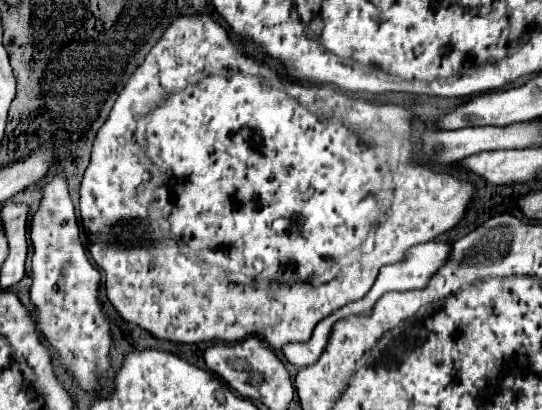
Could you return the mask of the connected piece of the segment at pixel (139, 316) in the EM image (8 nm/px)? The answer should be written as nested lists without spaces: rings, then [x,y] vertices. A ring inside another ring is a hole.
[[[180,16],[180,18],[176,18],[172,24],[170,24],[170,28],[164,32],[164,36],[162,36],[162,40],[148,52],[148,56],[146,56],[146,60],[136,68],[136,72],[132,74],[132,78],[128,80],[128,84],[126,84],[126,88],[122,90],[118,96],[118,102],[112,106],[112,112],[110,112],[110,116],[108,116],[108,120],[102,124],[102,128],[98,130],[98,134],[96,134],[96,140],[94,140],[94,148],[92,148],[92,158],[90,158],[90,164],[88,164],[88,168],[86,168],[86,172],[84,172],[84,178],[82,178],[82,184],[80,184],[80,216],[82,216],[82,226],[84,226],[84,232],[88,234],[88,250],[90,250],[90,254],[92,254],[92,258],[94,258],[94,262],[98,264],[98,268],[100,270],[104,270],[106,272],[106,292],[108,292],[108,300],[112,302],[112,306],[120,312],[120,316],[126,320],[126,322],[132,322],[132,324],[138,324],[138,326],[142,326],[144,330],[148,330],[150,334],[154,334],[154,336],[158,336],[158,338],[166,338],[166,340],[172,340],[172,342],[186,342],[186,344],[196,344],[196,342],[208,342],[208,340],[222,340],[222,342],[240,342],[240,340],[244,340],[244,338],[248,338],[248,336],[258,336],[258,338],[262,338],[270,348],[282,348],[286,342],[306,342],[310,336],[312,336],[312,330],[314,330],[314,326],[322,320],[322,318],[326,318],[330,312],[334,312],[334,310],[338,310],[338,308],[342,308],[344,304],[348,304],[348,302],[354,302],[354,300],[358,300],[358,298],[362,298],[362,296],[366,296],[366,292],[372,288],[372,284],[374,284],[374,280],[376,280],[376,276],[378,276],[378,270],[380,270],[380,266],[384,266],[384,264],[394,264],[394,262],[400,262],[402,260],[402,256],[404,256],[404,250],[406,248],[410,248],[410,246],[416,246],[416,244],[422,244],[422,242],[428,242],[428,240],[432,240],[434,236],[438,236],[438,234],[442,234],[442,232],[446,232],[446,230],[450,230],[450,228],[454,228],[458,222],[460,222],[460,218],[464,216],[464,210],[466,210],[466,206],[468,206],[468,202],[470,202],[470,198],[472,198],[472,190],[474,190],[474,186],[472,184],[468,184],[468,182],[462,182],[462,180],[458,180],[456,176],[452,176],[452,174],[436,174],[436,172],[432,172],[428,166],[412,166],[412,152],[410,152],[410,140],[408,140],[408,130],[410,130],[410,124],[406,122],[408,120],[408,112],[404,110],[404,108],[400,108],[400,105],[394,104],[377,104],[371,101],[367,101],[359,98],[348,98],[346,94],[342,94],[342,92],[336,92],[336,90],[332,90],[334,88],[333,85],[329,84],[312,84],[306,82],[298,82],[298,81],[290,81],[288,78],[282,78],[282,76],[278,76],[278,72],[274,72],[272,68],[268,68],[266,64],[260,64],[260,62],[254,62],[254,60],[250,60],[250,58],[246,58],[242,52],[240,52],[240,48],[236,46],[236,44],[232,44],[230,42],[230,36],[228,36],[228,32],[218,24],[218,22],[214,22],[210,16]],[[140,117],[143,117],[143,120],[146,121],[150,117],[150,122],[148,122],[148,126],[146,126],[146,140],[148,140],[148,158],[150,158],[150,163],[144,160],[145,152],[147,148],[144,146],[140,146],[140,142],[136,140],[136,128],[137,121]],[[155,173],[158,173],[161,179],[161,182],[164,180],[164,187],[167,188],[166,192],[168,192],[168,200],[174,204],[174,208],[172,208],[172,214],[170,214],[170,218],[168,218],[168,222],[172,224],[170,226],[170,230],[174,232],[174,236],[182,242],[182,244],[186,244],[192,252],[190,254],[184,254],[182,252],[182,246],[180,246],[180,242],[176,242],[176,240],[172,240],[170,238],[170,234],[166,234],[166,236],[162,236],[162,232],[160,230],[152,230],[152,226],[150,226],[150,212],[153,210],[163,211],[163,207],[156,208],[156,190],[152,195],[147,193],[147,190],[156,183]],[[376,213],[376,226],[374,226],[374,235],[370,234],[370,226],[372,223],[371,220],[375,217]],[[369,238],[369,243],[372,244],[371,248],[363,247],[363,242],[367,241]],[[202,264],[214,264],[214,266],[220,266],[222,270],[224,270],[224,274],[218,270],[218,276],[214,276],[214,272],[212,272],[212,268],[208,268],[208,266],[202,266]],[[236,274],[244,274],[244,276],[248,276],[248,282],[246,284],[242,284],[242,282],[234,282],[232,278],[236,276]],[[226,282],[234,282],[234,284],[238,284],[238,286],[234,286],[232,290],[226,290]]]

